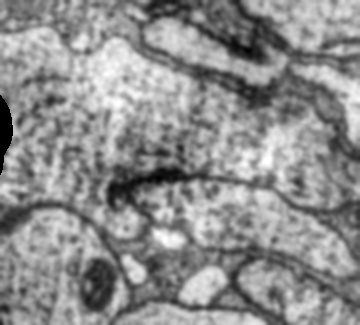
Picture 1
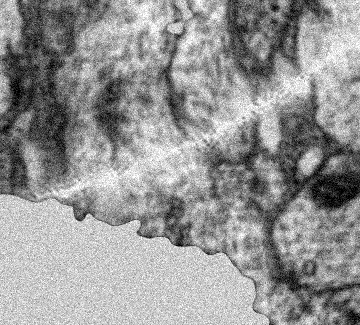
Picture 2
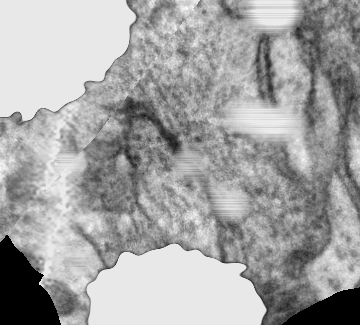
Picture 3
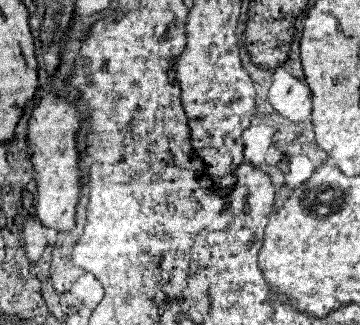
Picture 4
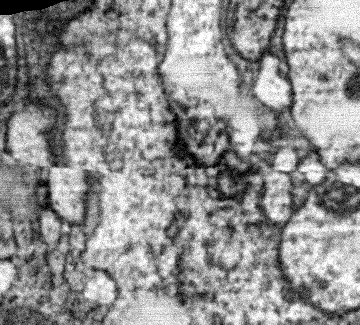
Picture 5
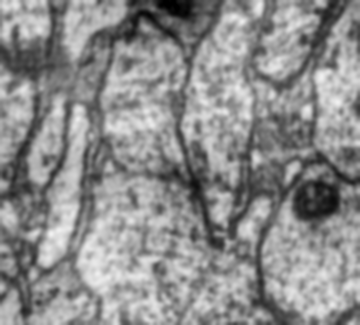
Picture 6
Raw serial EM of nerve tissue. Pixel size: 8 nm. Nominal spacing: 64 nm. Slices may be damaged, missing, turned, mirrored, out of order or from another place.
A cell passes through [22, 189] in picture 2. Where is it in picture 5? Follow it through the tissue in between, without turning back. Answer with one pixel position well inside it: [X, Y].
[49, 224]

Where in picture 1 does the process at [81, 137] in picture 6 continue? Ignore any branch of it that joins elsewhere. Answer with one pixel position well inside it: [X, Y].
[265, 64]

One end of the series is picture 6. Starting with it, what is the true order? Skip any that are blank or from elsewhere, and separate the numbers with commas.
6, 3, 1, 4, 5, 2

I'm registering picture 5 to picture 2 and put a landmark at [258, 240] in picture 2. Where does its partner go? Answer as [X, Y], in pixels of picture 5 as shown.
[266, 253]

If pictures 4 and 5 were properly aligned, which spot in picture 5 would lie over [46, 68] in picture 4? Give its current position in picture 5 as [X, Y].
[30, 65]

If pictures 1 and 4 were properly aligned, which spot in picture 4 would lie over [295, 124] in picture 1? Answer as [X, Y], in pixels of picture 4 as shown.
[109, 64]

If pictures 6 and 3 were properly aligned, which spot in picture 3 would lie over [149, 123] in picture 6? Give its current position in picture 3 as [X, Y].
[231, 179]

